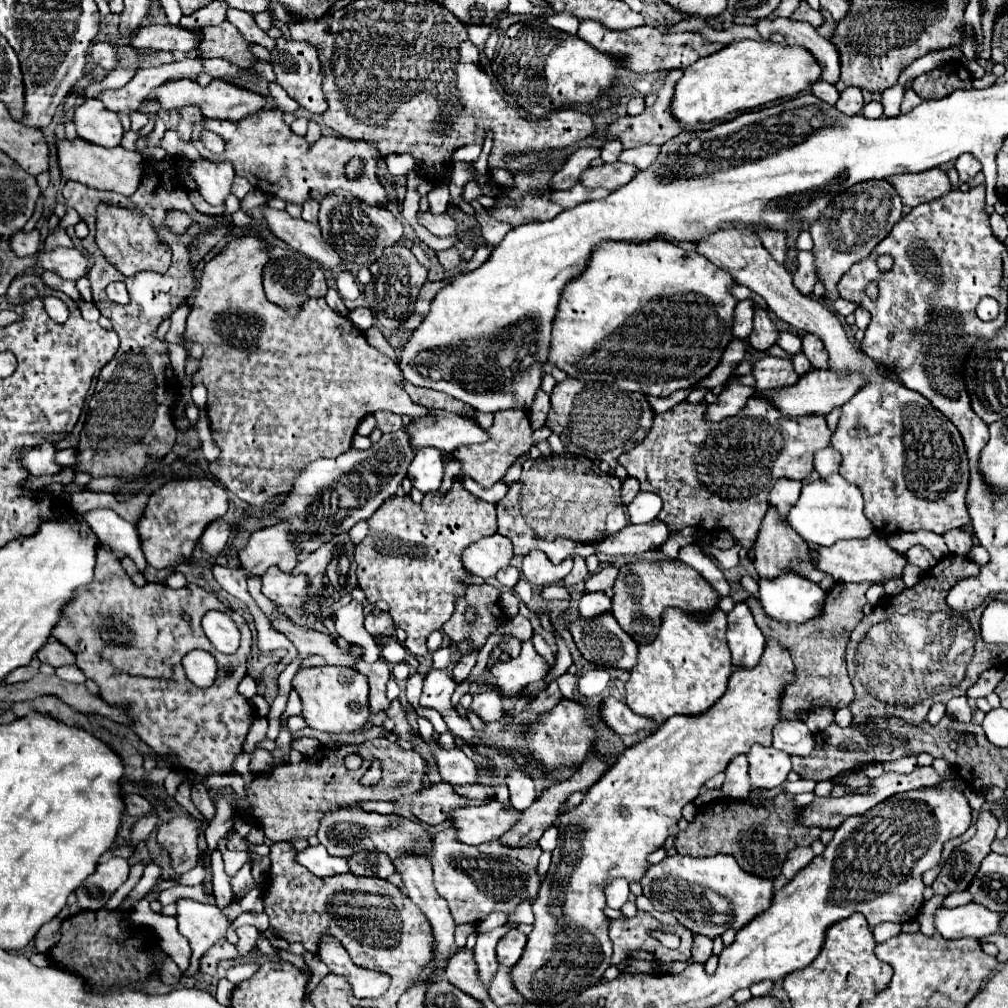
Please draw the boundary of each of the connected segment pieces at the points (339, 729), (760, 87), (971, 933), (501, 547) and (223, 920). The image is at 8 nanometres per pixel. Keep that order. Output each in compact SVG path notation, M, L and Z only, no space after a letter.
M324 665L302 669L294 675L292 687L302 699L302 715L308 727L324 733L360 733L370 717L368 681L352 667Z
M742 39L732 41L718 53L704 57L702 61L696 61L694 65L684 69L682 79L676 83L674 99L672 99L672 113L684 127L694 127L696 123L708 123L714 119L726 119L728 113L734 111L746 111L752 107L766 105L780 97L794 97L798 93L808 91L810 83L818 81L822 77L822 67L816 61L816 57L802 45L782 45L776 41L754 41L754 39Z
M962 905L954 909L936 909L936 929L944 939L984 939L998 933L1002 915L992 913L982 905Z
M494 533L490 537L484 537L472 545L466 547L462 553L462 563L470 573L488 579L494 577L500 569L508 567L514 557L512 541L500 533Z
M180 899L178 903L178 931L190 941L192 956L189 968L183 973L187 978L197 974L198 959L218 941L226 939L226 931L232 921L216 905L204 905L192 899Z

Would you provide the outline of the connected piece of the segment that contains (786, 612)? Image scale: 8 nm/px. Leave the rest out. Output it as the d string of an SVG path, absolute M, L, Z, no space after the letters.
M786 569L774 579L760 577L758 585L760 585L760 603L762 603L764 611L776 621L782 621L782 623L804 623L808 619L814 619L816 613L822 613L826 591L818 583L812 583L810 579L798 575L796 571Z

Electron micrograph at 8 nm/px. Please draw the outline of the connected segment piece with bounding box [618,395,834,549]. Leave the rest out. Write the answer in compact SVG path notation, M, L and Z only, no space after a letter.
M762 395L750 397L742 413L720 423L704 421L704 409L704 405L680 403L670 411L656 415L646 439L628 453L622 453L618 463L628 471L628 475L640 481L642 491L658 493L664 499L658 519L666 521L672 531L680 531L686 525L696 525L698 529L712 533L728 529L742 547L750 549L768 509L768 493L774 481L780 477L806 479L814 471L814 453L828 447L834 433L830 431L824 415L782 417L782 411Z

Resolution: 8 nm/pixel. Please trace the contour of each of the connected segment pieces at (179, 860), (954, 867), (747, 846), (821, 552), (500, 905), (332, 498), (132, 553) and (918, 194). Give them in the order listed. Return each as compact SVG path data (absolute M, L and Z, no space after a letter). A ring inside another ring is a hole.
M190 815L174 817L172 821L162 823L158 827L156 833L158 845L170 851L172 867L180 873L190 871L198 861L198 851L196 851L198 829L200 825Z
M980 811L976 819L976 833L970 841L954 847L950 857L944 861L942 871L932 883L934 893L948 895L954 891L964 891L976 875L982 859L990 853L990 845L996 837L998 819L990 811Z
M776 795L764 807L752 807L740 799L720 799L710 805L700 805L696 819L688 825L684 833L676 839L676 849L680 855L690 857L714 857L714 855L732 855L738 865L756 877L776 879L782 873L782 865L788 857L788 851L804 845L810 847L818 841L820 831L818 827L810 829L802 835L794 823L796 813L800 809L792 803L792 795ZM706 827L706 833L700 829Z
M872 533L866 539L848 539L836 541L830 547L818 547L818 557L812 557L812 561L818 565L818 569L844 583L882 583L888 579L902 579L906 567L906 557L894 551L878 533Z
M446 827L434 835L434 849L430 853L434 867L436 891L448 901L454 923L482 923L492 911L512 915L522 901L538 897L542 875L536 871L542 849L534 847L508 847L500 841L482 845L466 845L458 839L456 827Z
M404 429L386 433L370 449L348 449L336 459L318 459L300 473L290 497L274 511L280 521L290 521L294 533L302 537L302 553L318 549L320 543L344 529L354 527L360 519L368 519L388 497L394 497L416 449Z
M112 509L88 511L86 521L90 523L90 527L94 529L94 533L98 535L98 539L104 547L110 547L116 553L130 557L134 561L134 565L138 567L138 571L142 571L142 573L146 571L148 561L142 553L138 531L132 523L122 519Z
M940 167L930 169L926 173L908 173L906 177L890 177L888 181L892 181L904 205L908 207L930 203L934 199L944 197L948 191L952 191L952 183L946 171L942 171Z

